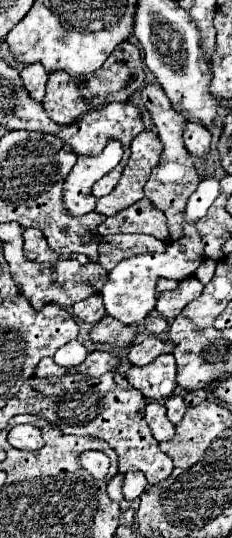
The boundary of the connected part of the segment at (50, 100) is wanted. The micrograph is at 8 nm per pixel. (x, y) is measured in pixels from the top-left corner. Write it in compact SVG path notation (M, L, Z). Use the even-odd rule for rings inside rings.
M132 42L120 44L112 56L98 68L96 72L88 76L68 76L68 72L52 72L46 84L46 96L42 100L42 106L46 114L56 122L56 124L70 124L78 120L82 114L90 112L92 108L100 108L104 104L110 104L112 100L124 102L128 100L140 86L144 86L144 60Z

